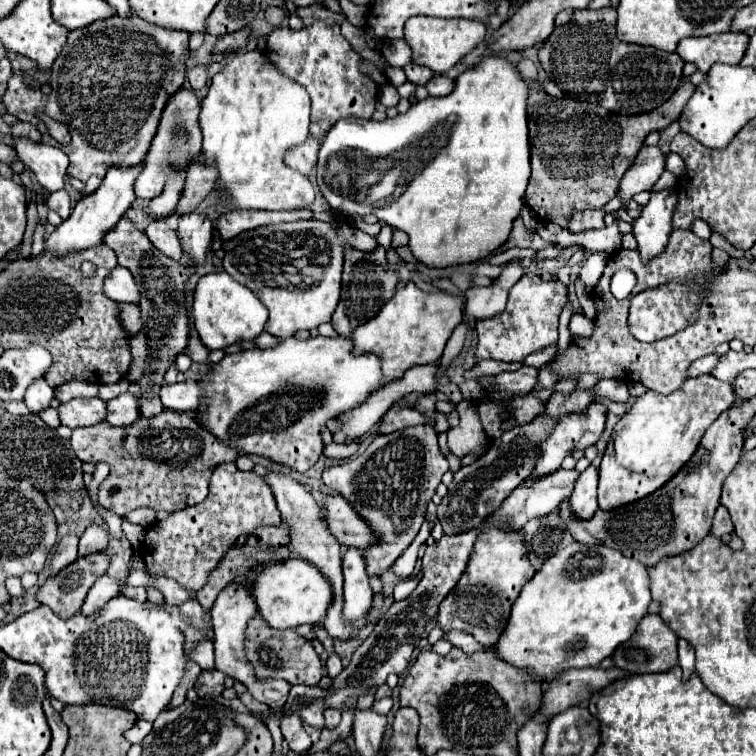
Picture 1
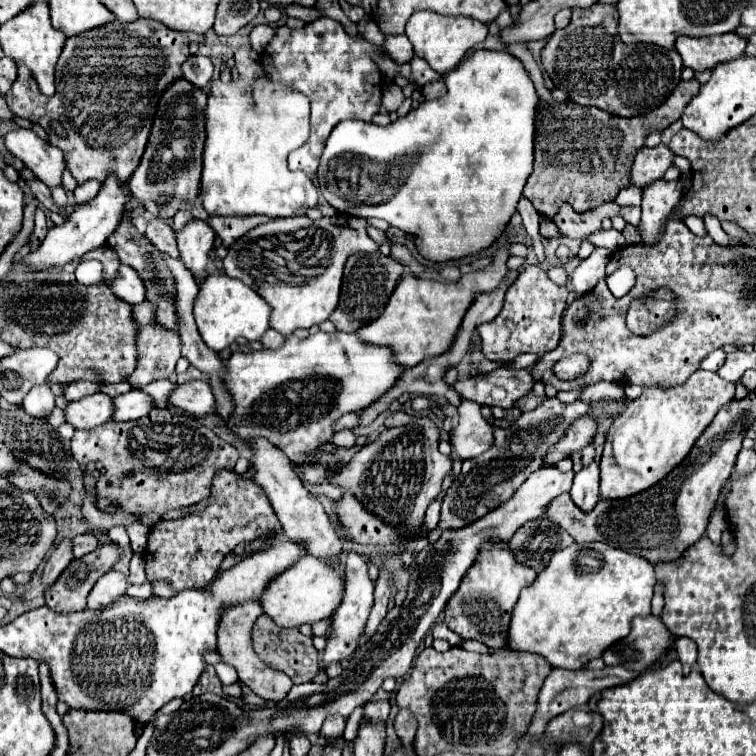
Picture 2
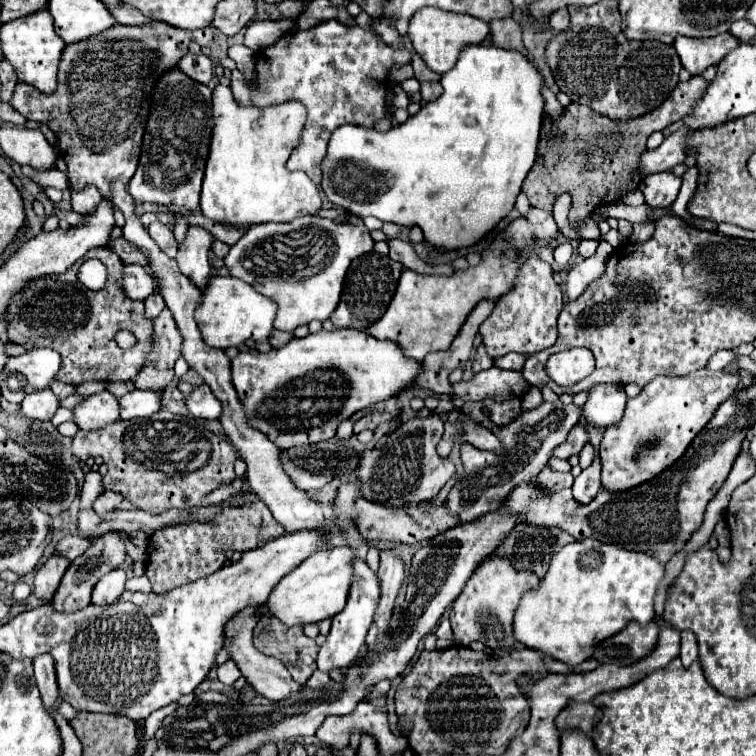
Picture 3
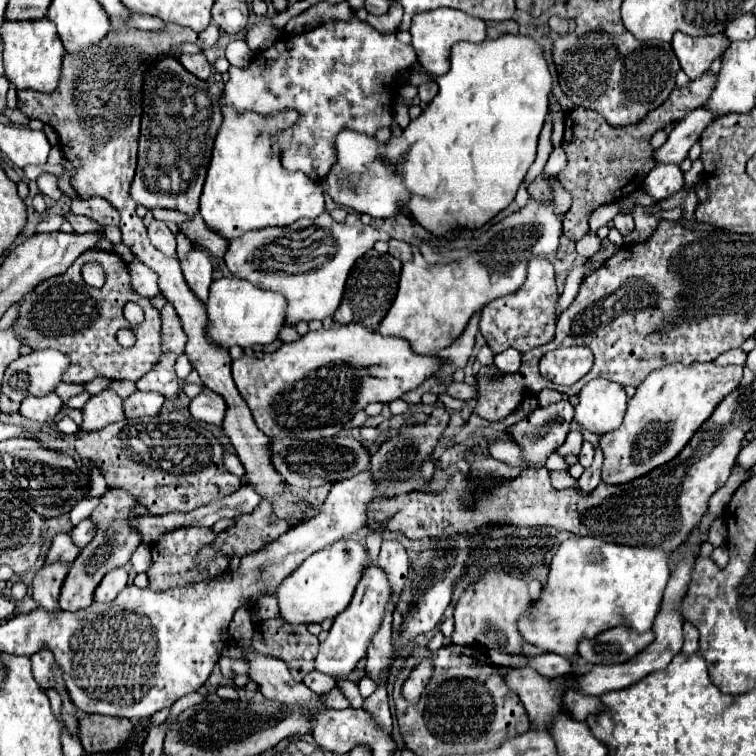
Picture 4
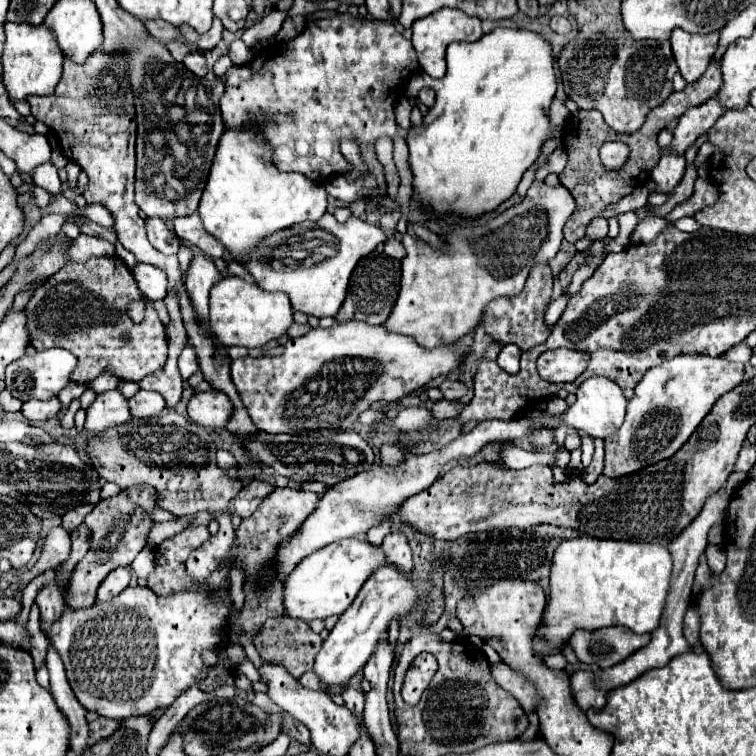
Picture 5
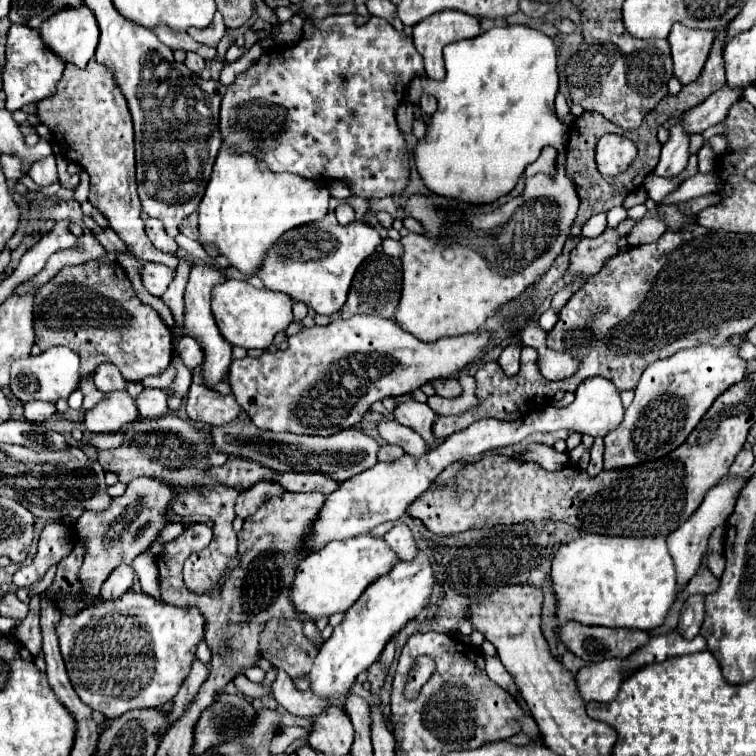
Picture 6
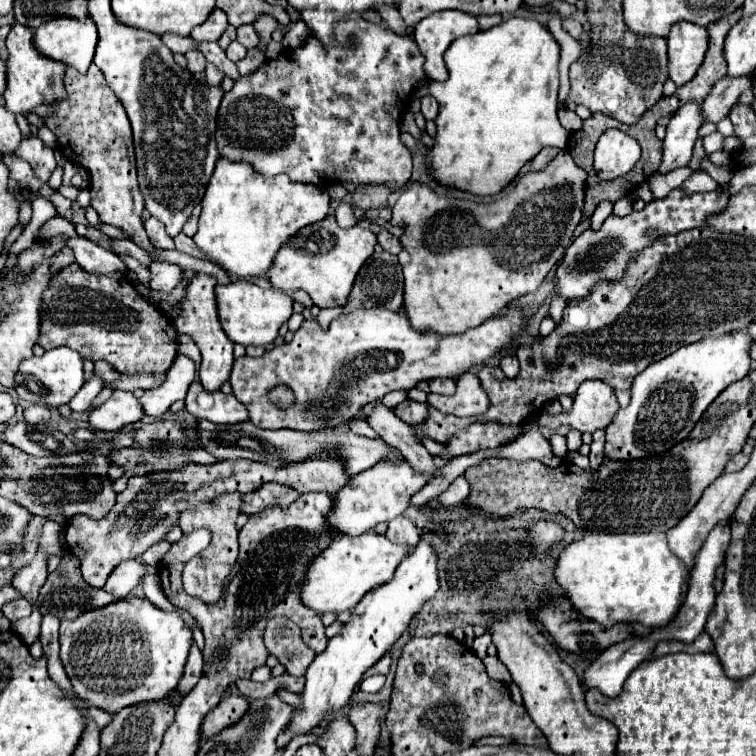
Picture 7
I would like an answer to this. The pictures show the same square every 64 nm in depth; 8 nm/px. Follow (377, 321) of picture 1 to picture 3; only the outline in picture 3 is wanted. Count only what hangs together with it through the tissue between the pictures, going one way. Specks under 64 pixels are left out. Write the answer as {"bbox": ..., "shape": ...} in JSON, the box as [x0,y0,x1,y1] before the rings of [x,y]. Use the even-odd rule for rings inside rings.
{"bbox":[366,208,558,362],"shape":[[[532,208],[528,212],[528,218],[514,220],[502,232],[502,236],[496,236],[490,242],[486,240],[482,262],[474,268],[456,270],[452,276],[420,276],[412,270],[404,270],[388,312],[384,312],[384,316],[376,324],[372,324],[372,328],[366,328],[366,332],[372,338],[396,342],[402,348],[404,356],[418,362],[424,360],[428,352],[448,350],[466,316],[480,300],[496,300],[514,286],[514,278],[518,276],[522,264],[520,252],[528,246],[544,246],[556,234],[558,226],[552,214]]]}

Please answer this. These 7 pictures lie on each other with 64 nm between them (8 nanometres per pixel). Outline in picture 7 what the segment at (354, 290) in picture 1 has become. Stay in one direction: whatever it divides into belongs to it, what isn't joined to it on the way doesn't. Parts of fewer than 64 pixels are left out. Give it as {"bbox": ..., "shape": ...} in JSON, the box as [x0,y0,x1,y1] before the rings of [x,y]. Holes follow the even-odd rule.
{"bbox":[344,252,404,314],"shape":[[[380,252],[380,254],[372,254],[364,266],[360,268],[354,288],[348,296],[348,302],[344,306],[344,314],[354,312],[356,308],[388,308],[388,310],[400,310],[402,308],[402,300],[404,300],[404,280],[402,280],[402,268],[398,262],[398,256],[388,254],[388,252]]]}

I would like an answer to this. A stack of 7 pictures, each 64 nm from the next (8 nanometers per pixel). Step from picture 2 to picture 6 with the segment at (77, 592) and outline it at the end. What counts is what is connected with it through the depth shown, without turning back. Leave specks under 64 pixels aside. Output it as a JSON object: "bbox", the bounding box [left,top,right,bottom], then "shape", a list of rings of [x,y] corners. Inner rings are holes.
{"bbox":[74,478,174,596],"shape":[[[136,478],[128,484],[120,498],[112,498],[112,504],[104,512],[84,512],[74,526],[74,534],[86,546],[86,556],[78,572],[78,580],[84,586],[84,596],[98,596],[102,582],[108,574],[120,566],[130,564],[138,554],[152,546],[158,532],[166,526],[164,514],[170,510],[174,490],[154,478]]]}

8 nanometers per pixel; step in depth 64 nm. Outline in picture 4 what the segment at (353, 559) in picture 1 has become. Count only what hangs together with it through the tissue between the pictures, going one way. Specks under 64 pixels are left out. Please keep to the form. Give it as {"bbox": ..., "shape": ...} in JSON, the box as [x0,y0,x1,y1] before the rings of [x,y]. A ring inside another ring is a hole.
{"bbox":[316,566,390,678],"shape":[[[378,566],[364,568],[364,576],[360,578],[360,586],[356,586],[352,604],[348,604],[348,608],[334,618],[328,638],[320,644],[320,650],[316,656],[316,670],[334,678],[350,674],[356,668],[356,664],[366,656],[366,648],[370,644],[372,634],[380,626],[388,598],[390,598],[390,584],[384,572]]]}

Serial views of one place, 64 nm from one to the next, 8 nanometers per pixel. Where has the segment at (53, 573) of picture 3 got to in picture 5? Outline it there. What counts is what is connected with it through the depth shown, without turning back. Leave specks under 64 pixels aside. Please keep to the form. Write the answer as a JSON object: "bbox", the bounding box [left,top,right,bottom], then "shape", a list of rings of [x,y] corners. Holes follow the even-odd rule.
{"bbox":[36,578,64,624],"shape":[[[56,578],[48,584],[44,584],[36,596],[36,604],[40,608],[40,616],[46,624],[52,624],[60,614],[64,612],[64,596],[60,592],[60,584],[56,584]]]}

